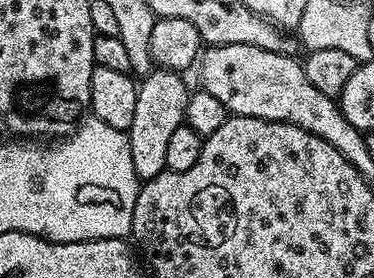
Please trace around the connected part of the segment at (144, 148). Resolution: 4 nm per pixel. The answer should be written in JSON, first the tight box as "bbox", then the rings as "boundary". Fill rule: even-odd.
{"bbox":[128,68,191,182],"boundary":[[[155,68],[152,73],[141,78],[136,95],[136,111],[132,127],[128,131],[132,147],[132,167],[136,167],[139,182],[150,181],[156,175],[167,172],[168,142],[172,131],[186,120],[186,108],[190,102],[191,90],[186,89],[183,74],[170,69]]]}

